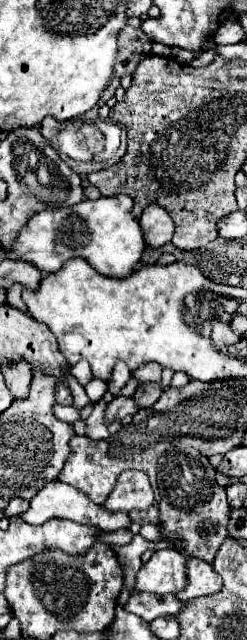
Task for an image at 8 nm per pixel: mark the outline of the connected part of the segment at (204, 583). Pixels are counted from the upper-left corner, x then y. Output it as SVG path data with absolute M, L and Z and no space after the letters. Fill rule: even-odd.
M195 557L187 561L187 577L189 577L187 589L177 593L177 599L181 601L191 601L195 597L213 595L223 587L223 581L219 573L213 571L213 565L207 561L197 561Z

